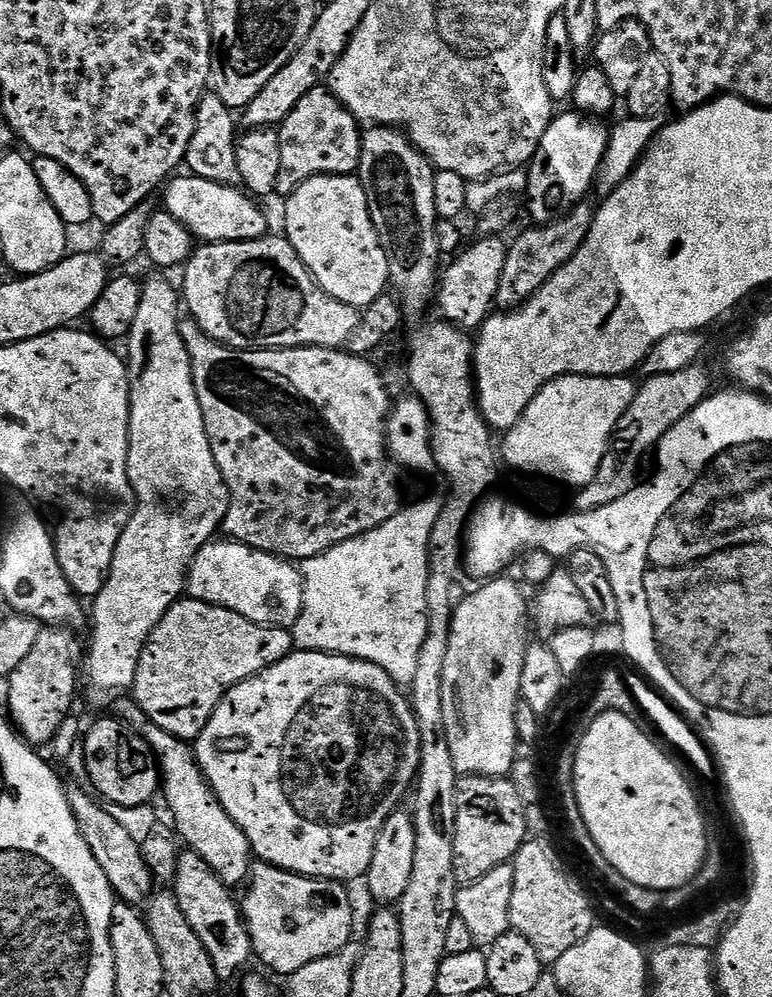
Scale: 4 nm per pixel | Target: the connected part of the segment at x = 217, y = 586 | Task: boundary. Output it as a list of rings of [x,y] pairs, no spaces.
[[[231,538],[213,539],[194,558],[188,567],[188,583],[186,592],[193,600],[201,600],[214,606],[222,606],[226,610],[234,610],[234,614],[242,614],[255,624],[265,624],[271,628],[292,629],[302,614],[304,601],[304,573],[293,561],[285,560],[283,556],[273,556],[251,548],[248,544],[239,543]]]

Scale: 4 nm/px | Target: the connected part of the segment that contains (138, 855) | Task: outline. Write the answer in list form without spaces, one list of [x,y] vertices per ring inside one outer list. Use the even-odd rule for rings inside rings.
[[[68,784],[65,787],[67,800],[70,802],[71,812],[78,822],[79,832],[86,840],[86,844],[97,859],[107,881],[112,886],[113,893],[127,904],[141,905],[153,893],[154,877],[147,866],[141,843],[134,838],[131,832],[112,814],[106,812],[96,804],[78,785]]]

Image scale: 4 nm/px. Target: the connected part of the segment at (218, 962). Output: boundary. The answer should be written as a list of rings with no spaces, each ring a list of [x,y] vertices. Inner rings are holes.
[[[184,850],[180,852],[177,862],[174,895],[178,906],[182,906],[182,914],[186,914],[186,922],[190,922],[202,946],[206,946],[206,954],[213,959],[214,970],[218,970],[221,981],[235,981],[249,967],[247,964],[253,963],[254,953],[241,905],[237,897],[236,900],[232,897],[235,896],[233,889],[226,887],[198,854]]]

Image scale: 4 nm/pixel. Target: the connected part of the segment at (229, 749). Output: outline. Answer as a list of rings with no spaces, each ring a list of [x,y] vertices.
[[[293,650],[286,658],[262,670],[257,676],[235,684],[224,695],[222,702],[218,702],[210,722],[206,722],[206,730],[202,730],[200,737],[194,741],[196,761],[226,814],[230,814],[230,818],[238,822],[242,834],[246,834],[252,855],[257,861],[272,864],[284,872],[297,872],[299,876],[315,876],[317,880],[349,882],[359,876],[361,879],[367,873],[377,834],[393,812],[403,805],[400,803],[404,795],[413,791],[416,777],[420,775],[420,727],[416,724],[416,714],[409,697],[400,692],[403,692],[401,685],[374,662],[329,652]]]

